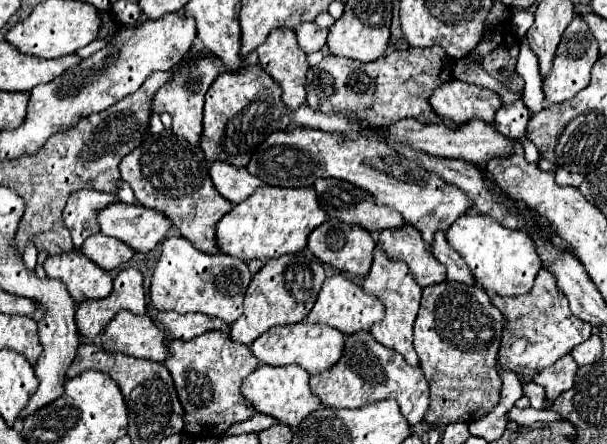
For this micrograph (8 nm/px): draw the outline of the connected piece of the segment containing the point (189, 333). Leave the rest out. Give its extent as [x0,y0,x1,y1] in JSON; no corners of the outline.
[157,311,229,339]

